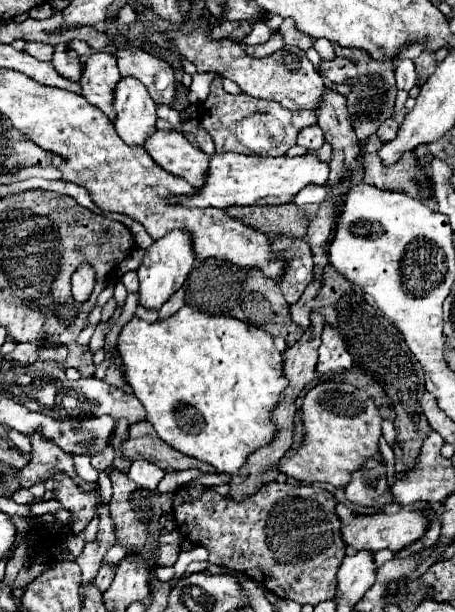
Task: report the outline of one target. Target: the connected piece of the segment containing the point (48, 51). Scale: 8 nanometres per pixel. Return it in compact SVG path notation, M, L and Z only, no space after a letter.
M30 43L30 45L26 45L26 51L40 61L52 61L54 47L48 43Z

